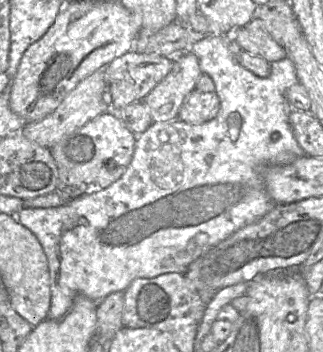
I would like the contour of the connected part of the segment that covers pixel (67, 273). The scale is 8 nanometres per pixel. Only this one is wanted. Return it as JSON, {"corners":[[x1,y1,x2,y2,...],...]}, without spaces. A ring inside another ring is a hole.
{"corners":[[208,35,189,49,189,52,198,58,201,72,212,78,215,92,220,100,219,111,212,120,200,125,191,125,179,119,168,122,153,122,142,134,135,134,137,137,132,160,125,168,121,178,110,186,104,189,90,189,84,195,67,201,58,207,23,208,16,214,17,221,35,235,47,257,51,305,46,319,56,320,65,316,72,307,74,297,78,294,83,294,98,303,111,293,124,292,132,281,138,278,154,278,166,273,184,275,189,266,207,251,230,237,237,230,257,221,275,206,266,192,260,168,266,165,285,165,306,155,296,141,289,124,289,114,292,108,285,97,286,90,299,83,296,69,294,63,287,57,271,63,270,75,266,78,260,78,239,64,236,59,236,51,237,49,229,42,226,35],[273,133,280,135,276,142,271,140]]}

